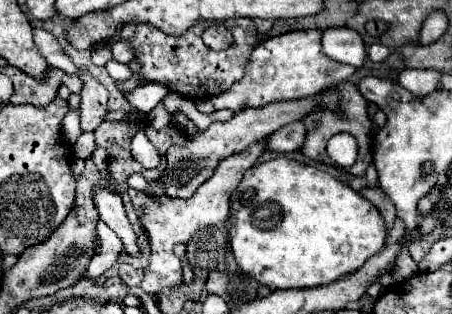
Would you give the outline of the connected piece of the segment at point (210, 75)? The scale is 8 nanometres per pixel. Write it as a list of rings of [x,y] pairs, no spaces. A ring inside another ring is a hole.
[[[237,19],[229,23],[235,43],[225,51],[213,51],[203,43],[201,33],[205,29],[207,29],[207,23],[201,21],[193,25],[193,29],[189,29],[187,33],[173,37],[149,23],[137,23],[137,25],[131,23],[121,29],[121,39],[127,39],[135,47],[135,55],[143,65],[141,77],[145,81],[161,83],[185,99],[205,101],[209,97],[215,97],[217,93],[223,93],[225,89],[229,89],[233,83],[237,83],[243,77],[249,55],[257,43],[257,29],[251,19]]]

